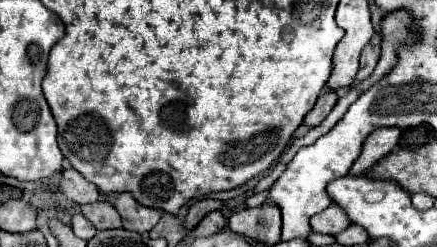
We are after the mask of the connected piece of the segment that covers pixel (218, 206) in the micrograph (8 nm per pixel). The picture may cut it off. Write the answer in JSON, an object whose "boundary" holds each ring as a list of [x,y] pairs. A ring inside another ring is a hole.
{"boundary":[[[201,199],[197,203],[193,203],[189,207],[189,213],[187,213],[187,219],[185,219],[185,227],[191,231],[193,227],[199,225],[199,221],[211,213],[211,211],[221,211],[223,209],[223,203],[221,201],[215,201],[215,199]]]}

